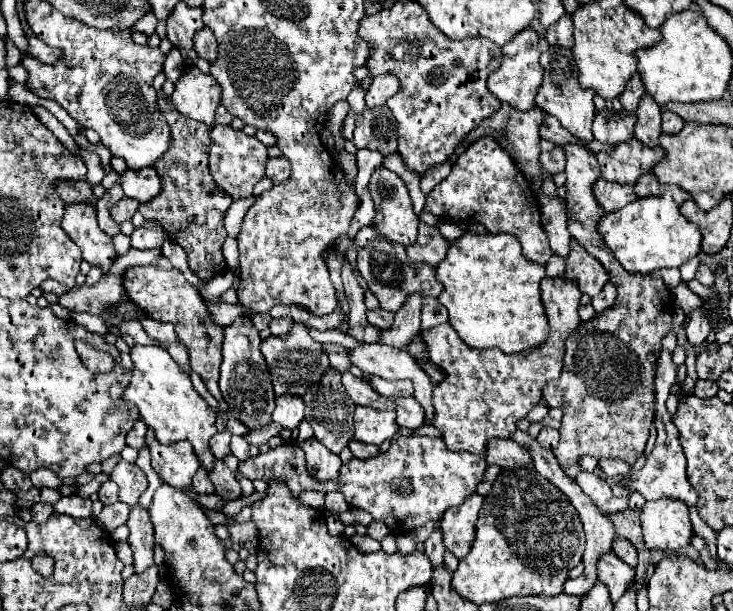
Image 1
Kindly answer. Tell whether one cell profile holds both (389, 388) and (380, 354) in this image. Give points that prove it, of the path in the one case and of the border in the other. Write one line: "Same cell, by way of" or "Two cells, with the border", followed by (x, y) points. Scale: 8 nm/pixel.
Two cells, with the border (371, 376), (378, 376), (379, 378), (384, 378), (388, 381), (407, 380), (409, 382), (412, 382), (415, 391), (414, 395)

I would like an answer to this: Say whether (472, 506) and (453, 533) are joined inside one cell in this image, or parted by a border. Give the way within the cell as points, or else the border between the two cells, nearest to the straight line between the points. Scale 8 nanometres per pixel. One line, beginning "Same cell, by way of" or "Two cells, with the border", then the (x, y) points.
Same cell, by way of (462, 519)

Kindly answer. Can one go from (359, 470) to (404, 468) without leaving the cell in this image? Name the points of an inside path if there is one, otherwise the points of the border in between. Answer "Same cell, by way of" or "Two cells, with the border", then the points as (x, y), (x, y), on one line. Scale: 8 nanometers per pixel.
Same cell, by way of (379, 478)

